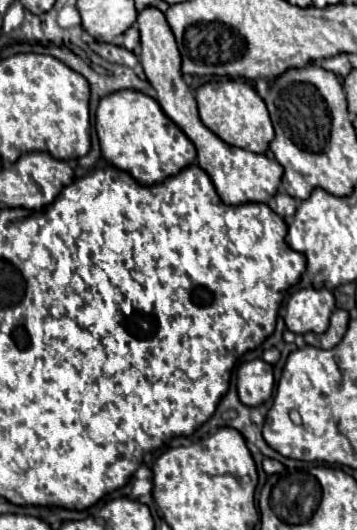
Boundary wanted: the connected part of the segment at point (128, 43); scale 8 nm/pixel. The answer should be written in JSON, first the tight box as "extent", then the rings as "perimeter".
{"extent":[122,26,140,52],"perimeter":[[[130,26],[124,36],[122,36],[122,46],[130,52],[136,52],[138,50],[138,44],[140,44],[140,38],[138,38],[138,28],[136,26]]]}

